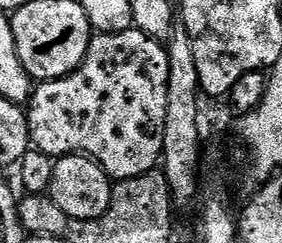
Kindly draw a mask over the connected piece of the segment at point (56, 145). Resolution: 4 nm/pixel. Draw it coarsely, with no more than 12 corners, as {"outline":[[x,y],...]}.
{"outline":[[130,28],[92,33],[38,83],[31,146],[112,180],[163,156],[169,56]]}

